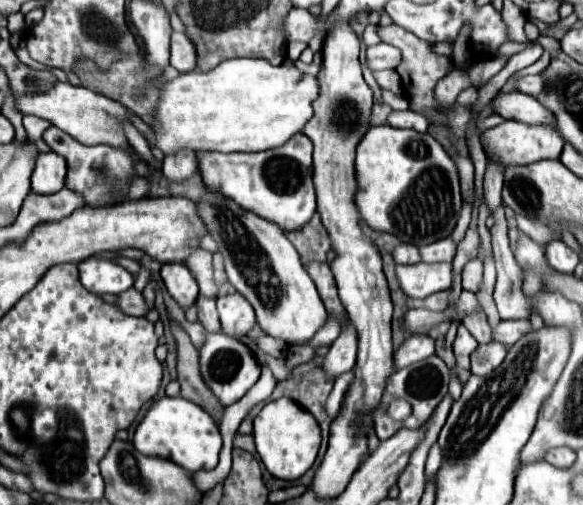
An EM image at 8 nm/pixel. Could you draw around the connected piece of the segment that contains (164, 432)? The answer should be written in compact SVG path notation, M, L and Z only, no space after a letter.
M163 395L151 403L149 411L139 421L133 435L133 445L137 447L137 451L145 455L161 455L163 459L171 459L185 471L195 473L201 469L213 469L219 463L223 441L221 441L219 425L213 421L213 417L207 411L183 399L181 395L177 397Z

